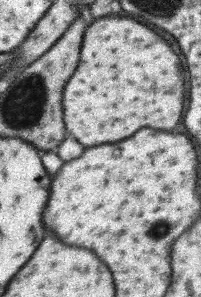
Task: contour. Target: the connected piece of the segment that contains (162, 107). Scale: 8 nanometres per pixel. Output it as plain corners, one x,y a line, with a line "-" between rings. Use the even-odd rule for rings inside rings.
126,17
96,19
84,33
80,63
64,87
64,123
86,147
122,141
142,127
170,131
184,111
184,65
152,29

